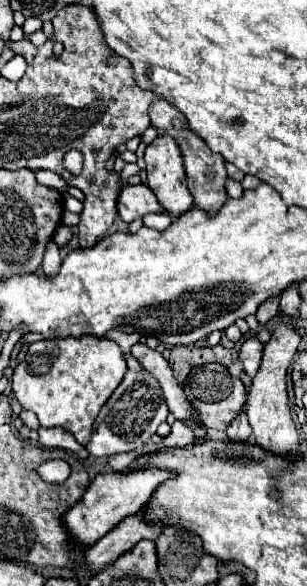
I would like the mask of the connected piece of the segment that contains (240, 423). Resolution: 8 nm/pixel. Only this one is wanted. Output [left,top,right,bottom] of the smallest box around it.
[226,415,252,443]

